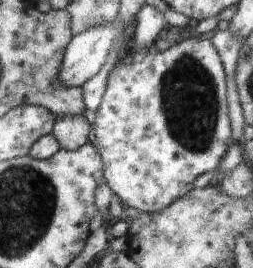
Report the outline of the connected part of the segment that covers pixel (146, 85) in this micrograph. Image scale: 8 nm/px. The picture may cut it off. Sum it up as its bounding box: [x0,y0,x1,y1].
[92,38,233,213]

